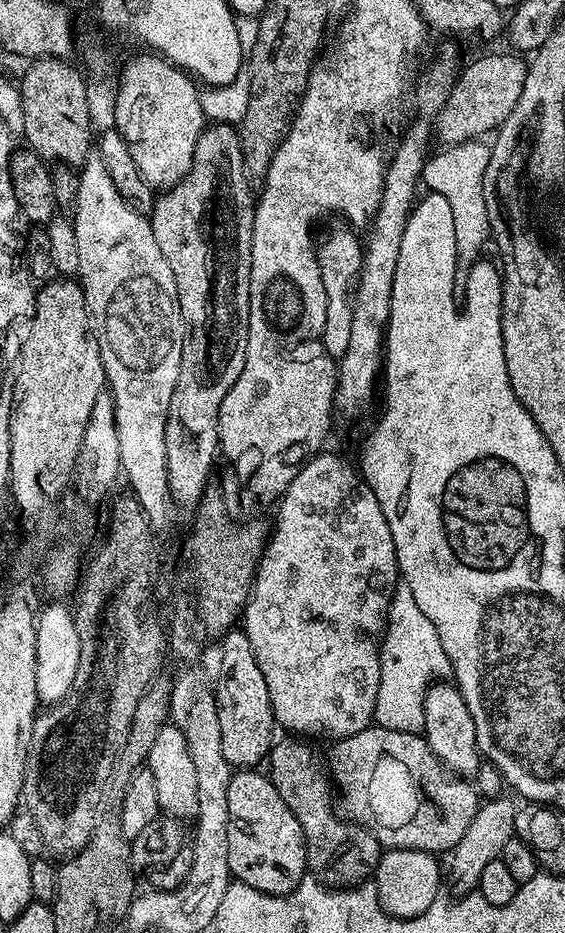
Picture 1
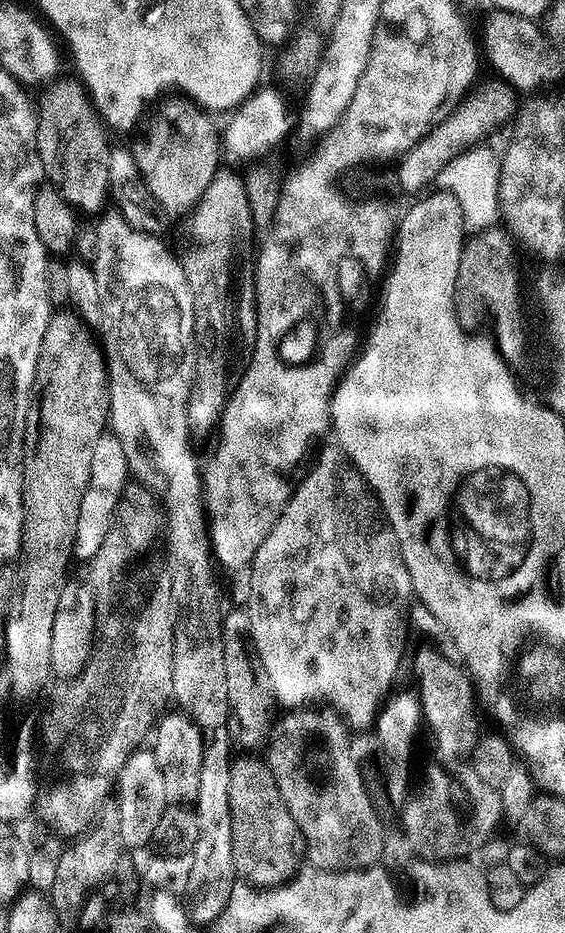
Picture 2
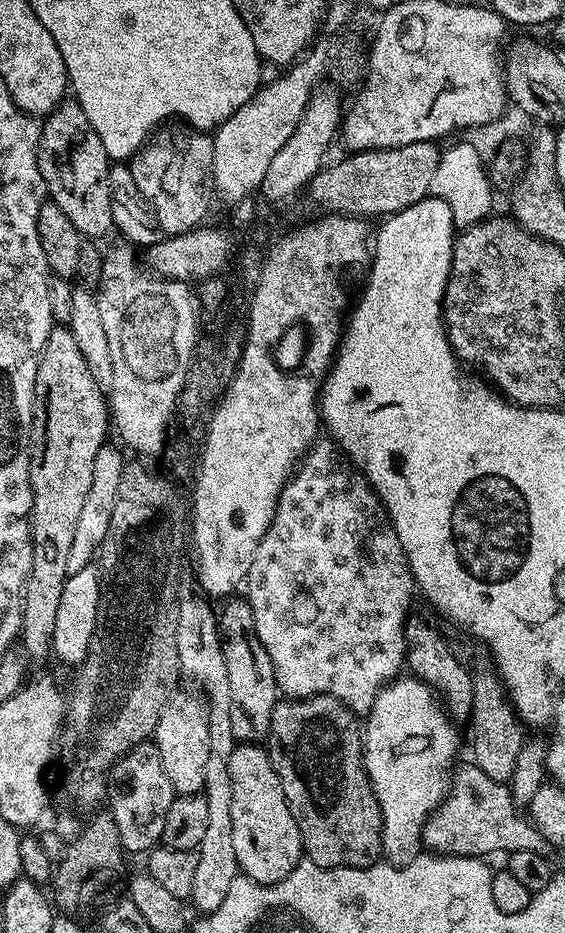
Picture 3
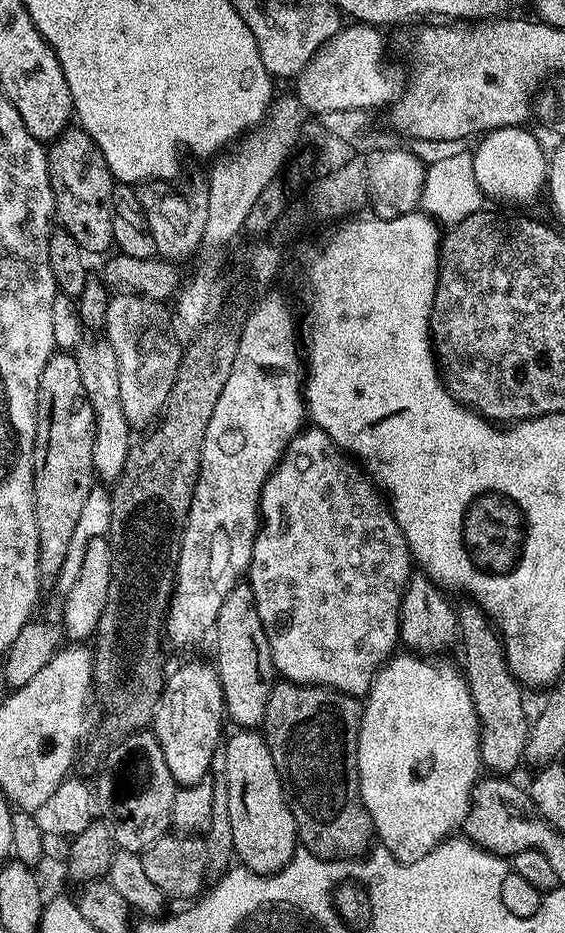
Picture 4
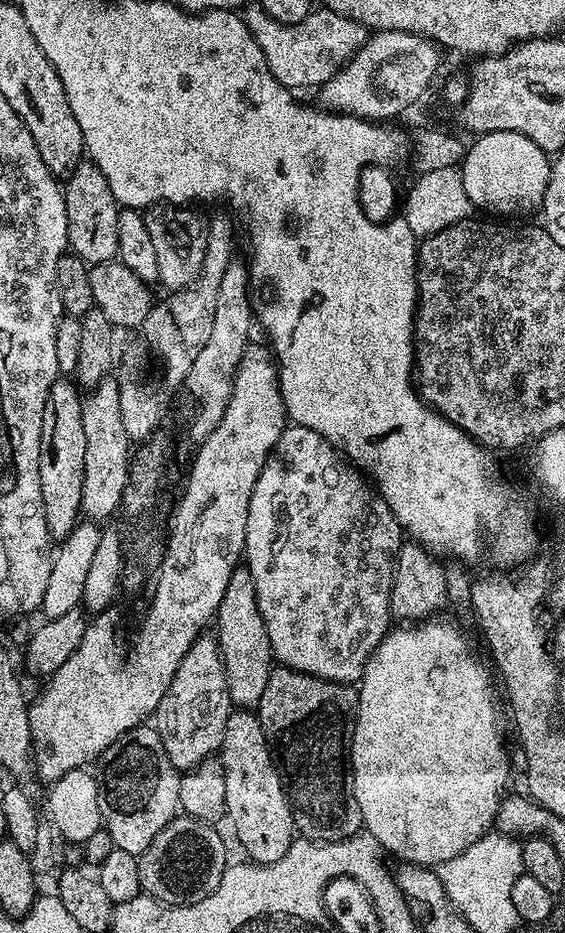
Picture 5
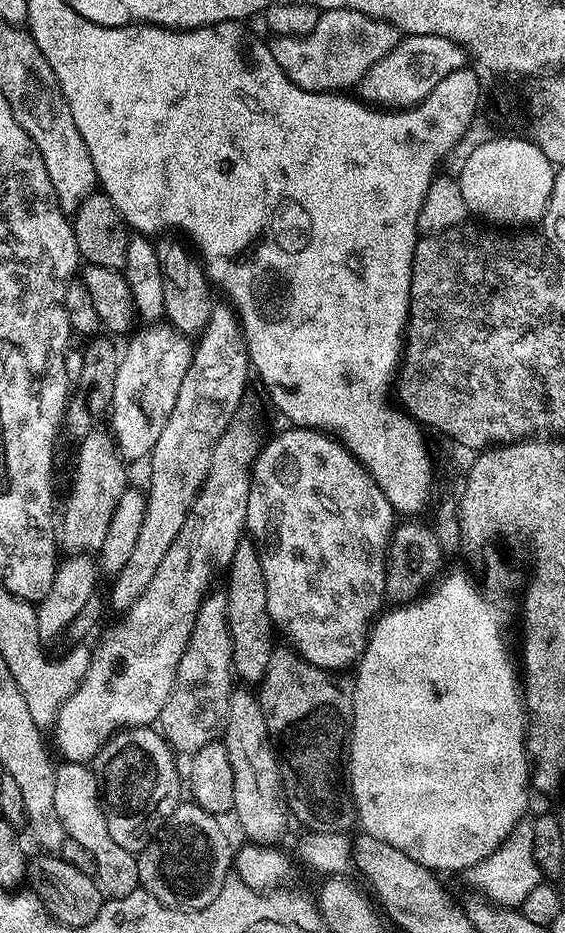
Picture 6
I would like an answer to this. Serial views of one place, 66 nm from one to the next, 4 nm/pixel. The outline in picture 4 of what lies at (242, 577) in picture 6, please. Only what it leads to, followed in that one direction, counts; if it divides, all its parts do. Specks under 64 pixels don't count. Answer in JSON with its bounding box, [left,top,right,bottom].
[214,582,278,730]

